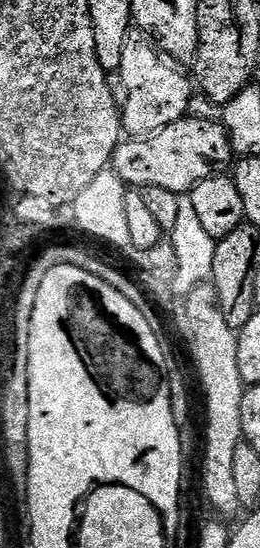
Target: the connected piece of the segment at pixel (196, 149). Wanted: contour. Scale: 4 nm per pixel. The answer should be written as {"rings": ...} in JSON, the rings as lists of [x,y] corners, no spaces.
{"rings":[[[188,115],[148,137],[124,140],[115,148],[114,172],[119,174],[124,185],[136,185],[139,191],[159,186],[180,195],[190,194],[195,186],[212,177],[213,171],[226,170],[223,168],[232,164],[231,134],[218,120],[215,121]]]}

